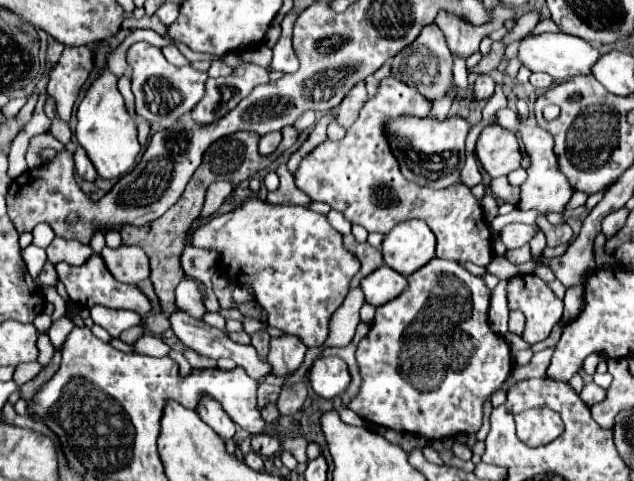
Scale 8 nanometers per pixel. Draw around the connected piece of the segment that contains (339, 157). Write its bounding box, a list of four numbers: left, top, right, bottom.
[295,76,493,266]

